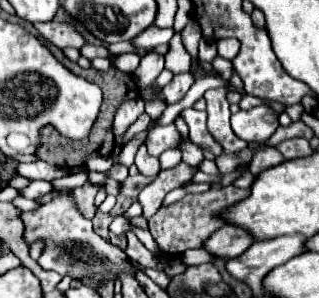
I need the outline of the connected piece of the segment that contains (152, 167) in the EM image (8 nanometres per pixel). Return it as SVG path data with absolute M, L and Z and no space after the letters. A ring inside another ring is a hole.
M141 145L141 147L139 147L139 151L137 151L135 165L137 165L139 173L143 173L143 175L147 175L147 177L155 177L155 175L159 175L159 171L161 171L159 159L157 159L157 157L147 155L147 149L145 149L143 145Z

